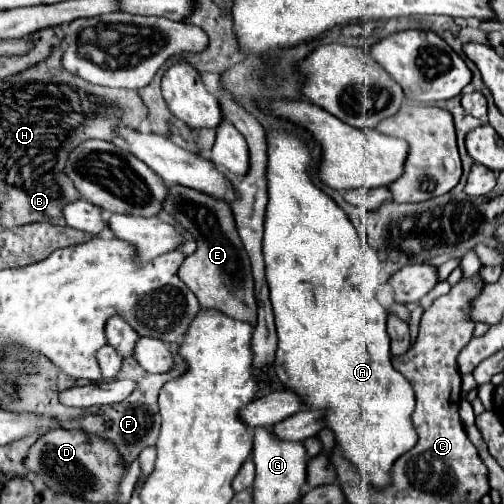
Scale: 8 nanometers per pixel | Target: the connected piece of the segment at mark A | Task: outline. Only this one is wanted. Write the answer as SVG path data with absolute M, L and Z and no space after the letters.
M265 130L265 140L269 202L265 210L263 260L279 336L275 356L277 376L289 390L297 390L305 398L307 408L329 410L325 426L335 432L335 442L341 446L343 456L363 472L369 486L387 486L393 462L415 446L417 434L411 426L413 390L391 366L389 336L385 330L387 310L375 298L381 268L379 254L363 242L337 202L311 182L311 144L287 130Z

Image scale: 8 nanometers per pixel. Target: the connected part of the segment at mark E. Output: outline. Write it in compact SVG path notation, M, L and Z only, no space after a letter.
M169 186L163 200L163 210L169 212L197 242L197 250L189 254L179 266L179 278L195 292L197 300L205 308L217 308L231 318L257 322L257 304L253 296L253 278L249 270L249 256L241 246L237 226L227 202L221 202L199 190L187 186Z

